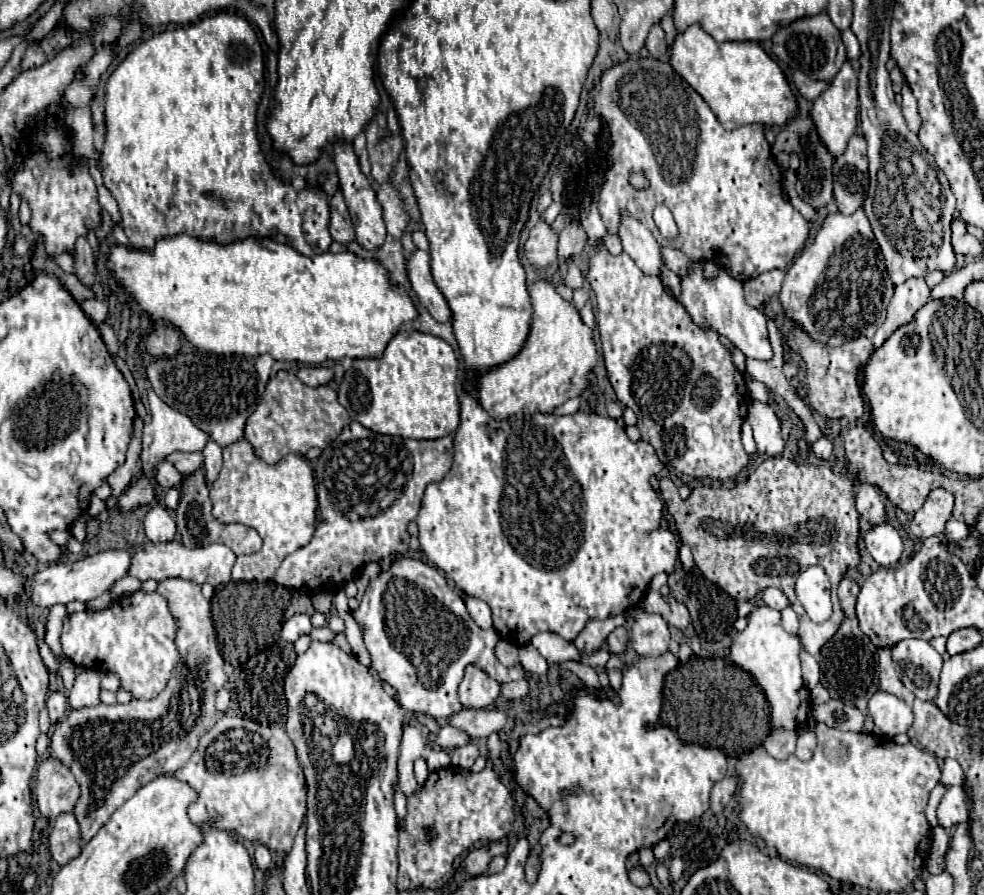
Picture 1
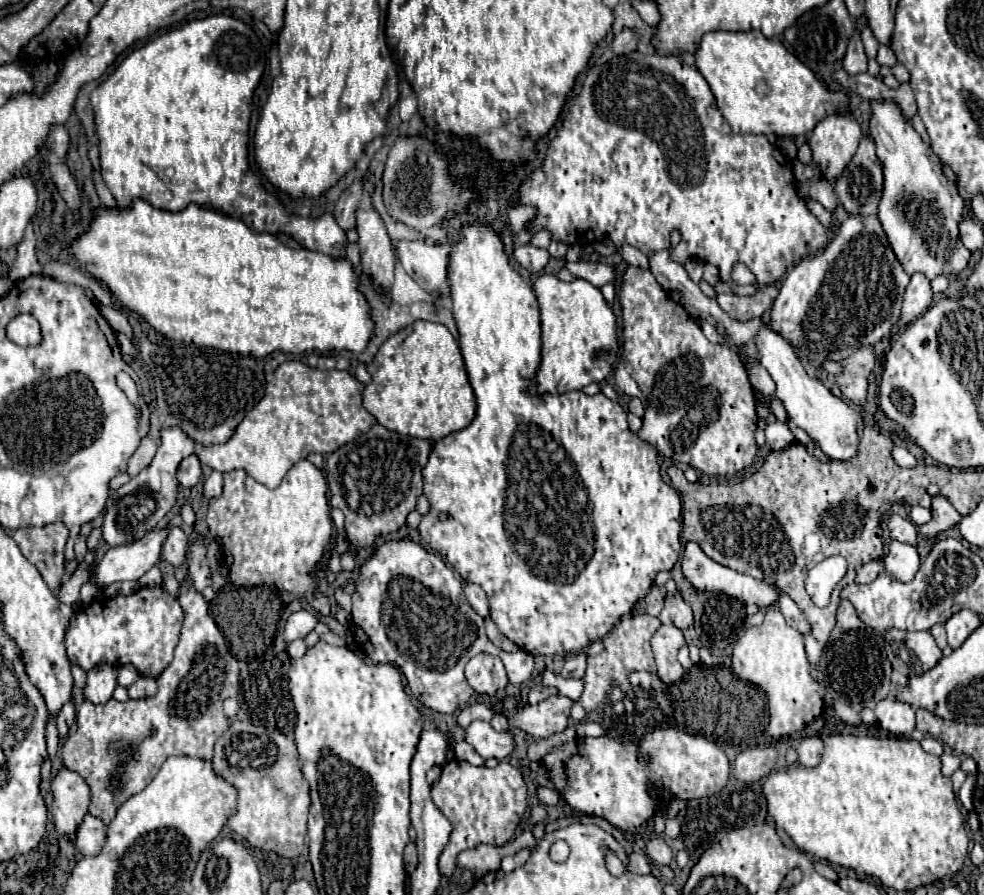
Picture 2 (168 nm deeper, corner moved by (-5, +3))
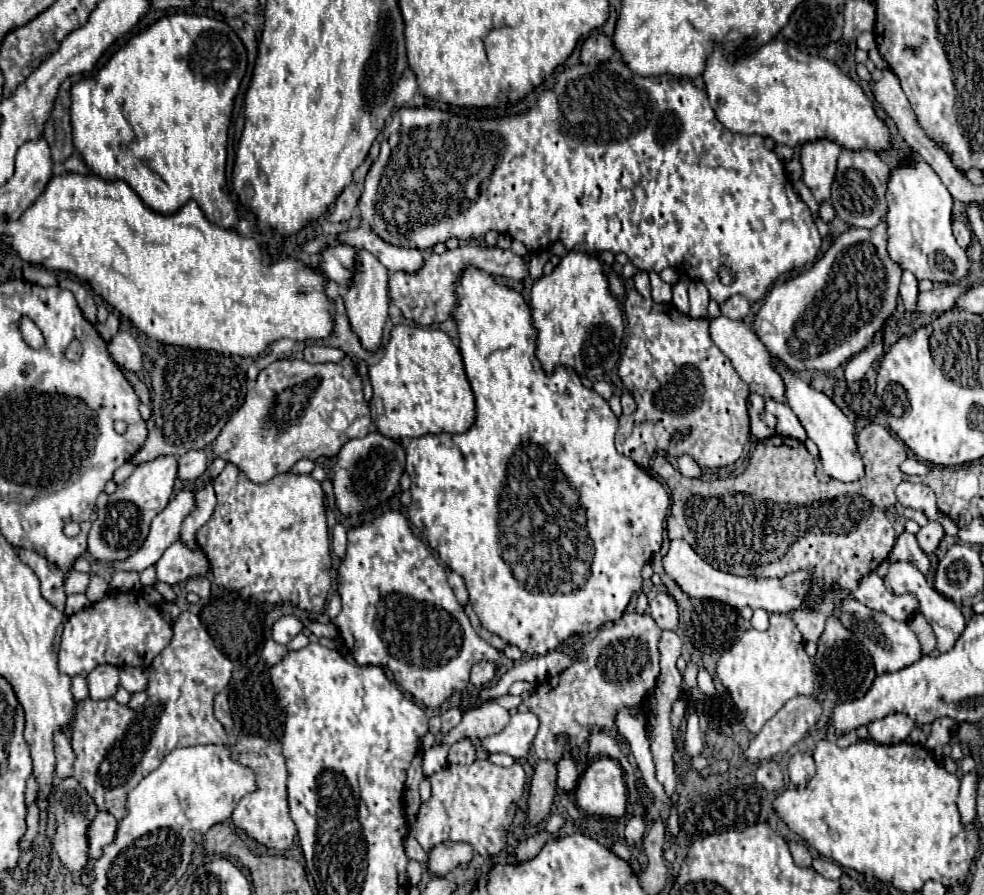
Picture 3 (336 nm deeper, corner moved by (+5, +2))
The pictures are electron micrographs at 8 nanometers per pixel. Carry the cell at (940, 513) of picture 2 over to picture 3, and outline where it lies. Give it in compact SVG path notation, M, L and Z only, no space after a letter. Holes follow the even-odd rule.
M929 521L925 527L919 529L917 543L919 543L921 549L927 549L927 553L933 553L937 549L939 541L943 539L943 535L945 535L945 531L943 531L941 523L939 521Z

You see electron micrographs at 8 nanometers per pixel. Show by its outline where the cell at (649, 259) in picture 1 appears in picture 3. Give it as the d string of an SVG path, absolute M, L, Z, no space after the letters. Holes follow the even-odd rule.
M705 317L709 321L709 335L713 339L713 343L731 359L735 371L739 373L739 377L749 385L751 393L763 395L763 397L773 397L777 401L785 403L785 389L783 389L783 381L779 377L779 373L771 367L771 355L765 349L765 345L757 339L755 331L745 325L743 321L733 321L729 317Z

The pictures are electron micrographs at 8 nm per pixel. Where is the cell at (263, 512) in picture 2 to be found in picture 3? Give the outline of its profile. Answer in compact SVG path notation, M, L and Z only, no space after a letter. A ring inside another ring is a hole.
M225 465L213 485L217 505L211 519L197 531L197 543L211 563L215 583L255 601L267 601L273 605L293 603L299 609L321 613L331 591L331 547L321 483L311 475L287 471L275 475L263 485L255 485L235 465Z

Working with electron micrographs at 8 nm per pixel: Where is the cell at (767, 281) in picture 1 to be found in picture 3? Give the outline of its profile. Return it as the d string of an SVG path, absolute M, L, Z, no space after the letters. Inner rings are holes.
M733 295L721 305L721 315L729 319L743 319L749 311L751 311L751 303L743 295Z

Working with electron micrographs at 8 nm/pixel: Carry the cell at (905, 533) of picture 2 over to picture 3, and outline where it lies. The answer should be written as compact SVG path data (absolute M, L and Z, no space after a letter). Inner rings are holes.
M903 531L899 535L899 541L895 541L893 549L891 549L891 555L889 555L893 561L901 559L901 561L909 561L911 565L915 565L921 573L929 573L929 559L927 555L919 549L917 545L917 539L913 533L907 533Z

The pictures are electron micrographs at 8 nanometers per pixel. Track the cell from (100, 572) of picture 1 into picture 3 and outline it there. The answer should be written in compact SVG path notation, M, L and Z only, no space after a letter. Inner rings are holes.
M179 491L173 501L153 519L149 535L145 543L135 551L129 559L109 563L115 571L137 571L151 567L157 563L157 559L165 553L165 549L179 537L179 529L183 519L193 511L195 507L195 493L193 491Z

